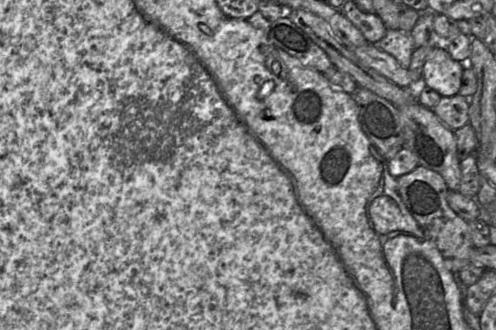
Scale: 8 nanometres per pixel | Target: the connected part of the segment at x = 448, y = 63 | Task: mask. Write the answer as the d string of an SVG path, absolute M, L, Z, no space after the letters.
M444 45L435 46L423 66L420 82L443 97L451 97L459 92L463 70L464 65L454 60Z

